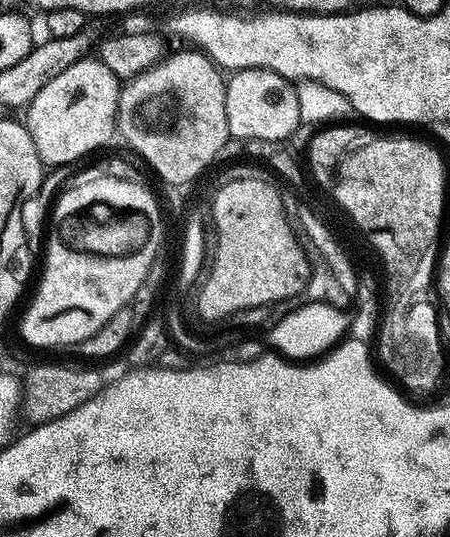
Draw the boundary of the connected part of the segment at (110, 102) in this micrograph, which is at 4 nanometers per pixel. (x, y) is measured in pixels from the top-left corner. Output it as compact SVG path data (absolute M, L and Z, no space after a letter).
M97 58L77 60L64 74L56 74L24 112L25 126L43 165L70 164L104 147L116 132L119 91L118 77Z

